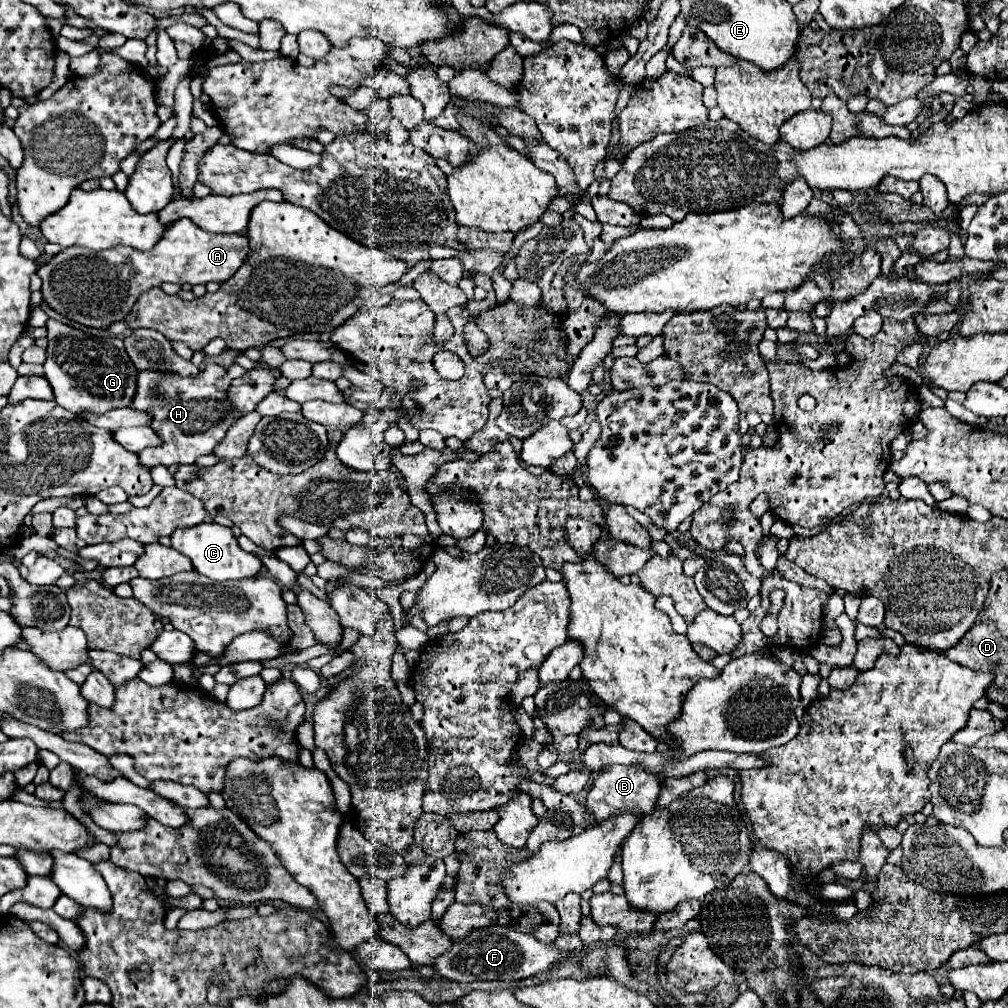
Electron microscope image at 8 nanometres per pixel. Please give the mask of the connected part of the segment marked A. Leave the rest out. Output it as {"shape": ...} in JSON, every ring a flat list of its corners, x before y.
{"shape":[[180,219,180,221,174,221,164,231,164,235,158,239,158,243,150,251,136,251,130,247,112,247,106,251,94,251,88,247,74,245,74,247,62,249,58,255,48,259,44,265,38,267,36,273,42,279,42,297,44,297,46,305,50,305,54,311,58,311,60,315,64,315,76,323,96,327,96,329,106,329,112,323,126,317,132,311,138,297,142,293,146,293,148,289,160,287,162,283,178,283,178,285,184,285,184,283,206,285,208,281,224,283,238,271,238,267,244,263,246,255,248,255,246,235,208,233,202,227,194,225,190,219]]}

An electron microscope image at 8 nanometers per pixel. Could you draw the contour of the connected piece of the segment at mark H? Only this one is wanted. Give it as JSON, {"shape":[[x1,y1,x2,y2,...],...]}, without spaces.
{"shape":[[208,361,194,377,178,377,178,373,166,373,156,369,138,371,136,395,132,399,130,409,148,413,152,417,150,427,162,439,162,445,148,447,136,453,142,467,148,469,156,465,170,467,172,463,190,465,200,455,214,453,216,445,224,439,226,431,240,419,240,413,228,399,228,393,216,387,218,379,222,379,224,375,226,375,224,367]]}

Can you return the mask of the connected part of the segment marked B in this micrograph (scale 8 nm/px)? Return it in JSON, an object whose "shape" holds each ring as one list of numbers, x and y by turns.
{"shape":[[606,765,592,783,592,789,586,797,586,805,594,811,596,821,604,821,620,811,638,811,640,815,650,813,656,807,660,793,660,781,644,765]]}

